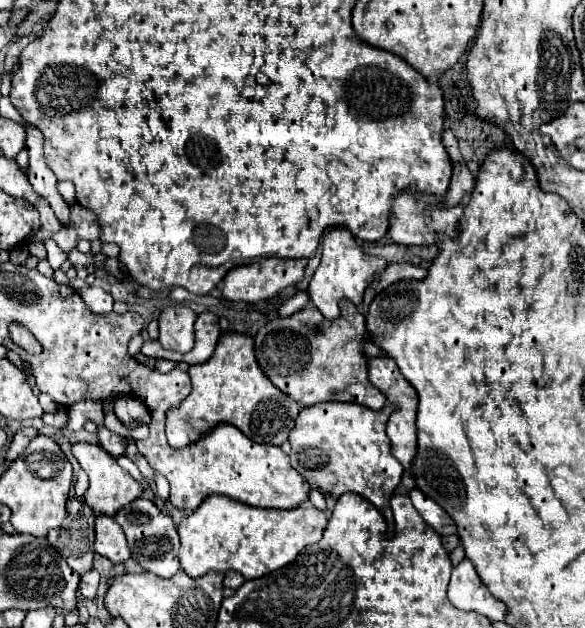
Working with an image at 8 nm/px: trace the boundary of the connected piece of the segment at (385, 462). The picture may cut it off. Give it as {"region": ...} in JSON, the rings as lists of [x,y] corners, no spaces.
{"region":[[[319,402],[301,408],[297,424],[289,432],[291,466],[311,488],[325,496],[339,498],[345,492],[365,496],[383,514],[385,522],[393,526],[389,498],[403,474],[403,466],[391,456],[391,444],[385,434],[385,424],[393,410],[393,404],[371,410],[351,402]]]}

